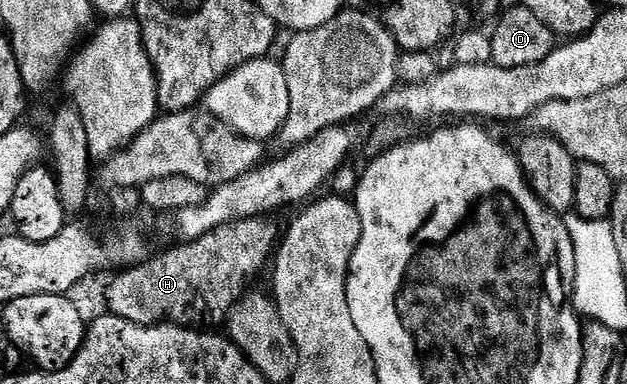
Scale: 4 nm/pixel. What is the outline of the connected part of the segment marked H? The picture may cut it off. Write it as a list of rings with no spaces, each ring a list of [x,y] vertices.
[[[259,216],[222,224],[221,227],[214,228],[200,239],[181,241],[169,250],[162,251],[161,254],[153,253],[136,266],[127,267],[123,272],[115,275],[117,278],[112,283],[110,281],[107,283],[105,294],[108,313],[122,320],[130,320],[139,326],[175,324],[189,328],[223,327],[227,323],[228,315],[249,289],[248,281],[267,262],[269,265],[281,241],[282,230],[267,221],[270,221],[267,217]]]

